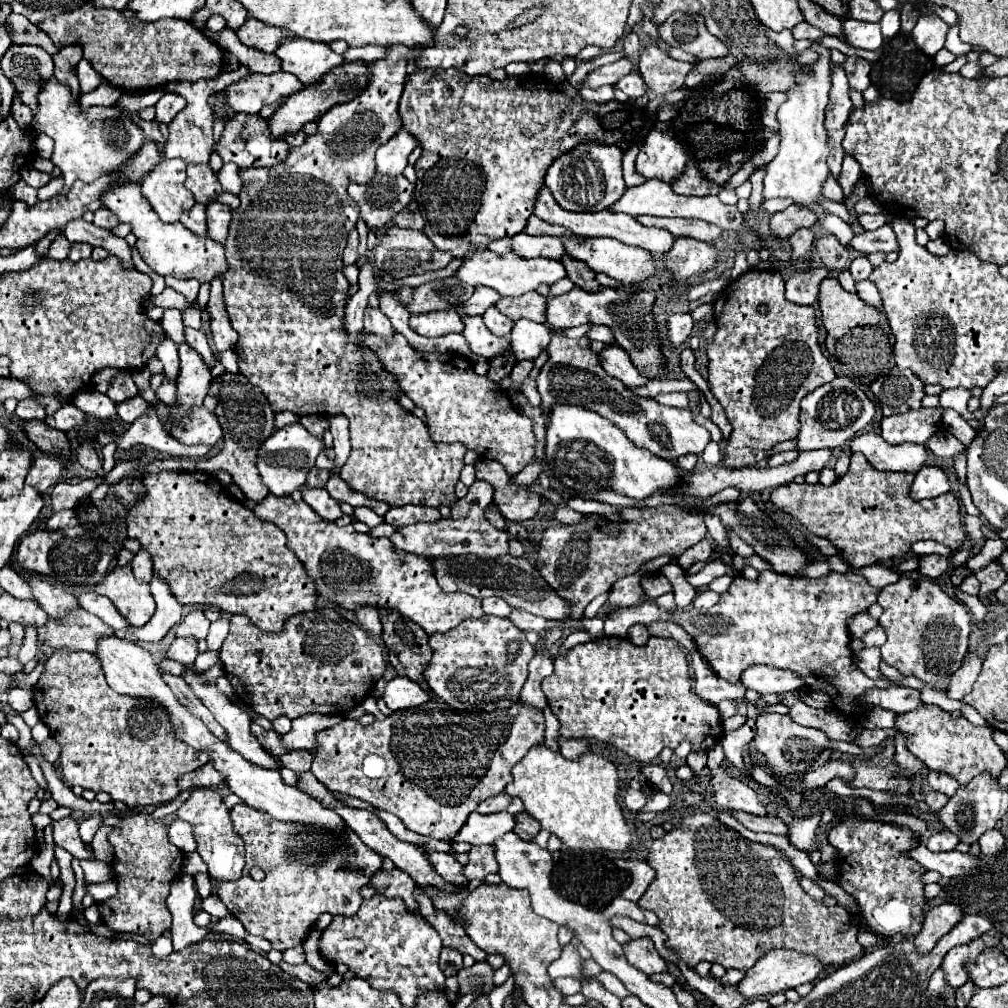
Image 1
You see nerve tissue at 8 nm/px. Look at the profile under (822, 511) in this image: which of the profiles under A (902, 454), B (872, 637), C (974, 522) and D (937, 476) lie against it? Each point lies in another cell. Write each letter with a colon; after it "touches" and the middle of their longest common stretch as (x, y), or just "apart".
A: touches (879, 469)
B: apart
C: touches (964, 527)
D: touches (922, 499)

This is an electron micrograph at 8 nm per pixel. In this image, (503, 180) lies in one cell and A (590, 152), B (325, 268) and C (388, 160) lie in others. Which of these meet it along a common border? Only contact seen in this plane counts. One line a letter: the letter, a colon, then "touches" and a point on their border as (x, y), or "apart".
A: touches (575, 147)
B: touches (399, 101)
C: touches (412, 134)

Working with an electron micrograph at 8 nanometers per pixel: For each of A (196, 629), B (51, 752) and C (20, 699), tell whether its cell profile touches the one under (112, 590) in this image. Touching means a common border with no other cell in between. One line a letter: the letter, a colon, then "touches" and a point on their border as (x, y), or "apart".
A: apart
B: apart
C: apart

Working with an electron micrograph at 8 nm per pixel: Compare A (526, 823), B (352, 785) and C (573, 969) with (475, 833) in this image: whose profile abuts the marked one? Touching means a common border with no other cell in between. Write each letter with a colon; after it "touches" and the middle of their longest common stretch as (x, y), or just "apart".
A: touches (515, 822)
B: touches (463, 826)
C: apart

